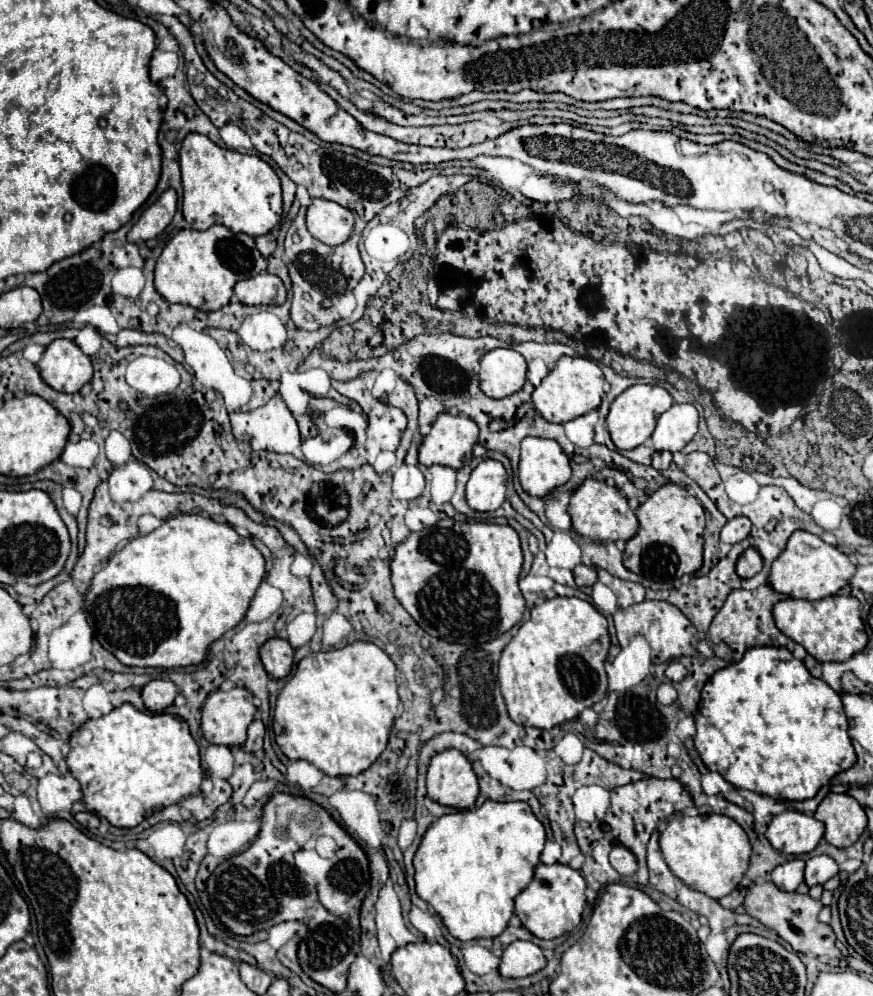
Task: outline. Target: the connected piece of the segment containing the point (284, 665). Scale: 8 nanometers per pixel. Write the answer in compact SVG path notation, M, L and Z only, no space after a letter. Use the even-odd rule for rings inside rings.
M274 637L262 645L260 659L272 679L284 679L292 671L294 649L288 645L288 641Z

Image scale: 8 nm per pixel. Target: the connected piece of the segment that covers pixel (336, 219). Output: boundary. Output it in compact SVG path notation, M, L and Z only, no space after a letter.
M312 199L306 213L306 227L314 239L334 247L344 243L352 233L354 217L350 209L326 199Z

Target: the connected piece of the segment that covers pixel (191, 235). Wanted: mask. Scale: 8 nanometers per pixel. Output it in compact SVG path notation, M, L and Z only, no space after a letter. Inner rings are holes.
M214 225L208 231L184 229L176 233L156 261L154 287L170 303L190 305L200 311L218 311L228 305L232 287L248 277L266 271L266 259L254 245L254 237L232 233L224 225Z

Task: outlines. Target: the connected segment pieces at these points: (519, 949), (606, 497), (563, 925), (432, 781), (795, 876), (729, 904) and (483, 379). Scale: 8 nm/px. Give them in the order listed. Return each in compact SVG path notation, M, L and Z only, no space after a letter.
M514 941L504 949L502 963L500 963L500 975L522 979L528 975L534 975L536 971L546 967L546 957L542 949L530 941Z
M586 479L570 497L568 513L572 517L572 527L580 537L596 539L596 541L628 541L638 531L638 519L634 511L628 507L628 499L616 489L606 485L604 481Z
M538 863L534 871L534 879L530 885L516 897L516 915L520 917L522 925L538 939L556 939L568 931L572 931L580 919L582 909L586 903L586 881L580 871L574 871L568 865L554 863L544 865Z
M458 749L432 757L426 775L428 797L440 805L470 809L478 797L478 777L470 759Z
M802 859L786 861L784 865L778 865L770 877L778 889L796 891L796 887L804 881L804 861Z
M736 888L732 893L724 897L724 899L720 899L720 903L722 903L727 909L735 910L743 904L744 897L745 892Z
M494 349L480 359L480 389L492 399L504 399L522 389L526 359L514 349Z

